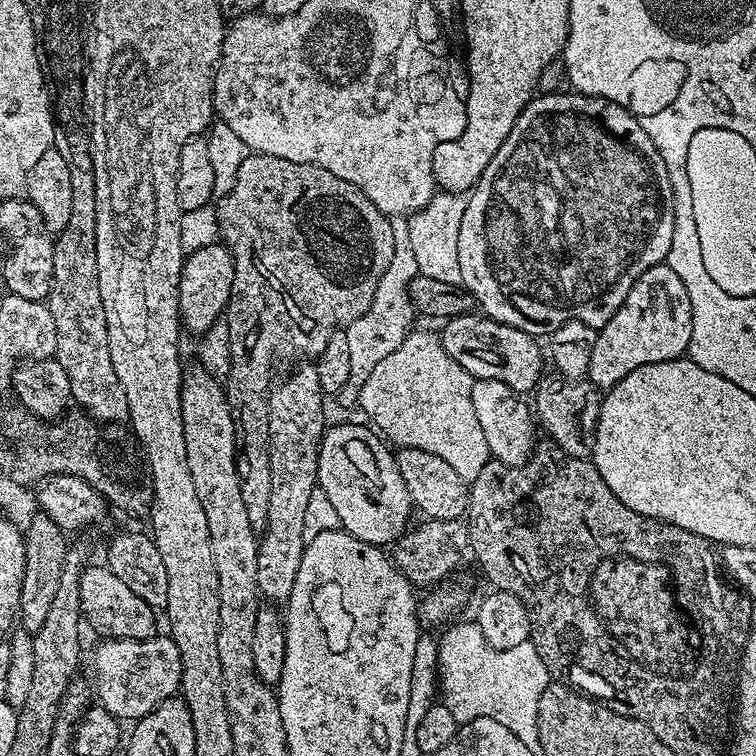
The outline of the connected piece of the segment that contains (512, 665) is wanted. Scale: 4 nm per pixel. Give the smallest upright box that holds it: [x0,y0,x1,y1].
[438,622,550,749]

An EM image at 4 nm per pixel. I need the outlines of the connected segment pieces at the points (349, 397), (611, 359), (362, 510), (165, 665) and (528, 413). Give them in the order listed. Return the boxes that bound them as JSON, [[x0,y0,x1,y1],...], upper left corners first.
[[334,217,420,409],[587,262,692,390],[316,423,414,546],[91,634,182,722],[472,379,538,466]]

